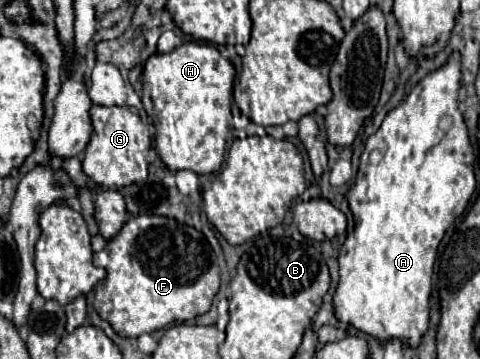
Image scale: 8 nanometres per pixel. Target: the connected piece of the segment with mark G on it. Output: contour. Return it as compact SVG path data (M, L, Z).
M93 105L91 111L93 135L83 157L83 173L103 189L121 189L125 185L143 181L147 177L147 151L151 149L151 135L147 125L129 107Z

